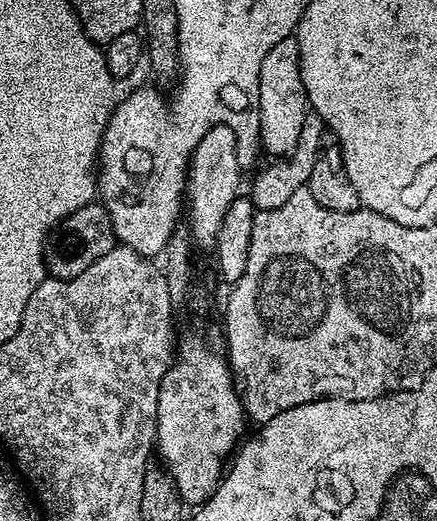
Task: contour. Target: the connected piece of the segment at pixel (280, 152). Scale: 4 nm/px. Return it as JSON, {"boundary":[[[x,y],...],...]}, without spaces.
{"boundary":[[[297,37],[277,39],[269,47],[264,56],[264,64],[260,64],[260,120],[261,149],[271,154],[271,159],[281,160],[296,148],[296,140],[300,140],[300,128],[304,128],[304,120],[308,113],[304,80],[300,80],[300,56],[298,55]]]}

